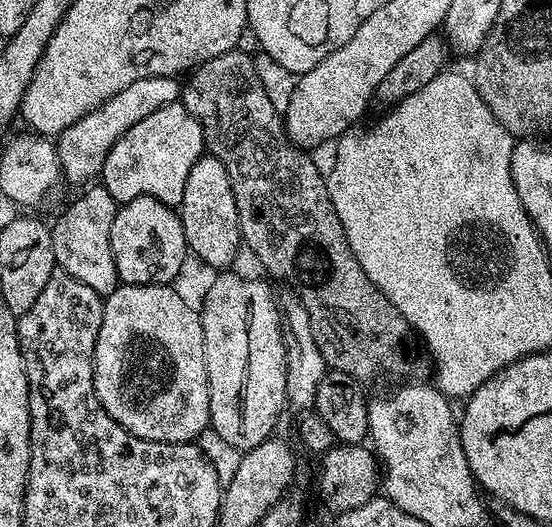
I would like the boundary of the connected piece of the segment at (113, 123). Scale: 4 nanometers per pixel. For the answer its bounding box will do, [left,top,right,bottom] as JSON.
[57,75,181,184]

